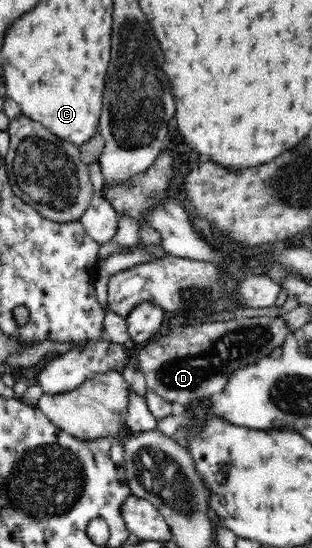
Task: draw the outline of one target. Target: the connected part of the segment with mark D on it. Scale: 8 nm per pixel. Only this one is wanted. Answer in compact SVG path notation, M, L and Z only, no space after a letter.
M240 317L238 321L188 325L182 333L170 333L138 351L132 366L144 374L148 390L154 395L188 409L194 403L207 403L218 396L236 369L254 365L270 356L289 332L280 317Z

